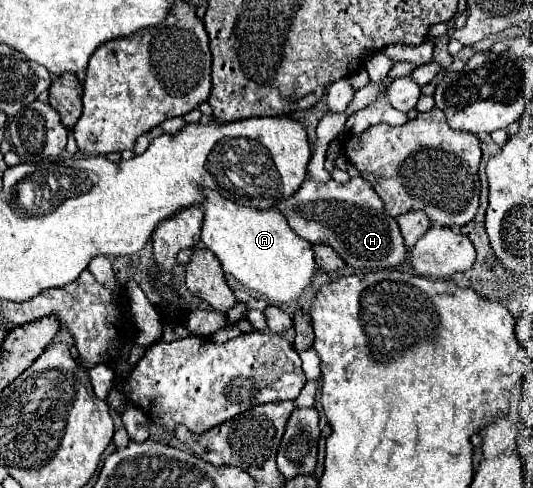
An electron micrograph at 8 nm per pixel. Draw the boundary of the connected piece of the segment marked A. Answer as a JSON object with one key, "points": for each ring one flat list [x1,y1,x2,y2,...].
{"points":[[205,191,205,201,201,207,205,211,201,243,217,255,225,273,233,275,245,287,275,305,295,303,303,295,305,287,311,285,317,269,313,247,289,229,287,219,277,209,259,211,253,207,243,207,221,197,217,191]]}

